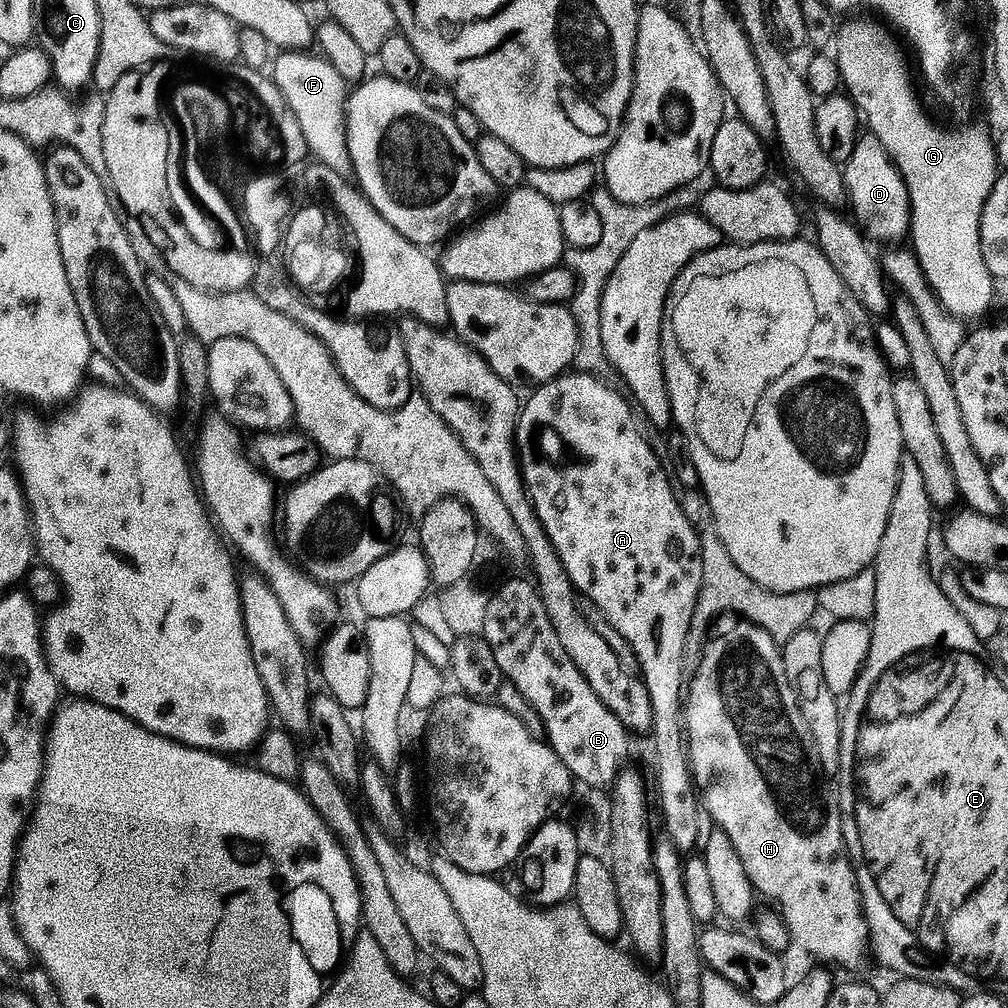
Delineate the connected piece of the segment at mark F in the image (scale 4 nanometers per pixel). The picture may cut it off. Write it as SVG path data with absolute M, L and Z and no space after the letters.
M281 51L276 60L274 79L278 90L282 90L282 98L294 110L294 118L298 118L302 126L302 134L306 136L307 151L313 152L315 159L321 164L330 166L339 176L347 177L352 167L352 159L348 157L348 134L346 131L346 109L350 95L346 77L338 74L334 66L319 55L308 56L307 51Z

